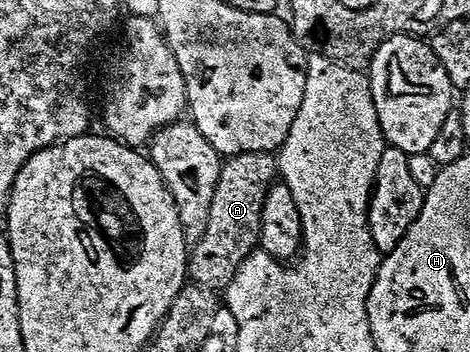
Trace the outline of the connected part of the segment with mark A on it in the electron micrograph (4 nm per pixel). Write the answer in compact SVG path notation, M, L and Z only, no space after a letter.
M244 151L229 154L223 160L216 179L216 191L212 191L208 227L204 227L204 235L200 235L200 239L188 249L186 275L193 284L215 291L225 290L240 263L244 263L249 253L259 248L260 211L264 207L264 195L268 195L270 186L275 184L278 172L274 153Z

